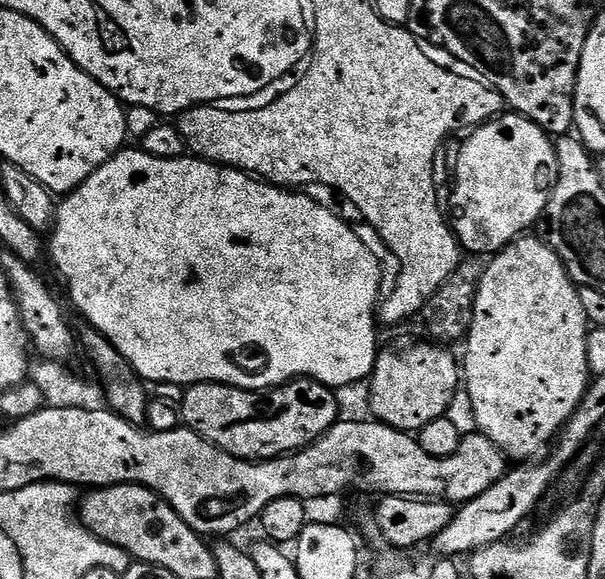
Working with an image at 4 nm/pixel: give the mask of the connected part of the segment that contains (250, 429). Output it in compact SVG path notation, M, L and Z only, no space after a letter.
M297 379L267 391L235 389L233 385L222 385L219 381L203 381L185 388L184 401L178 408L187 428L206 438L216 448L240 457L243 461L270 461L273 457L282 457L286 453L295 453L297 449L304 449L331 425L335 425L339 415L335 392L311 379Z

